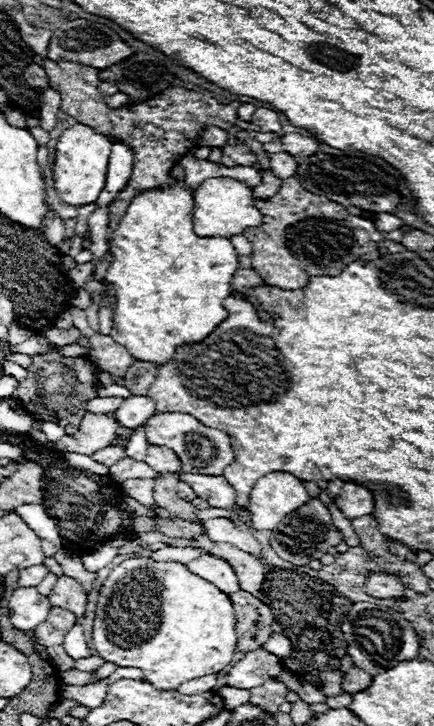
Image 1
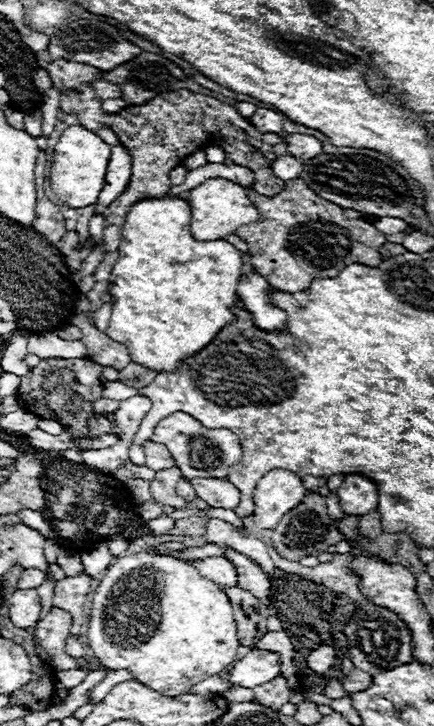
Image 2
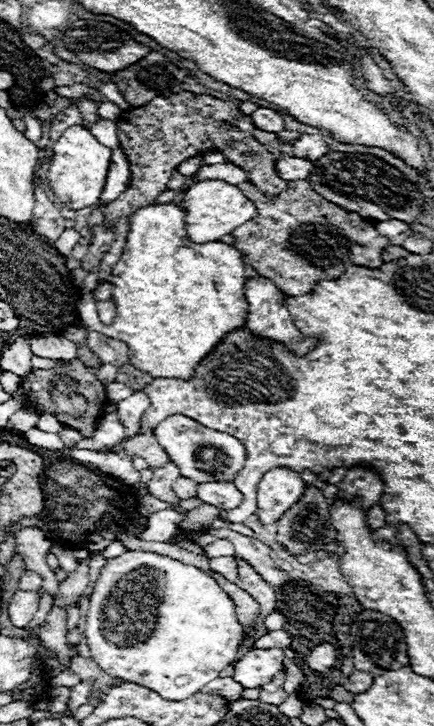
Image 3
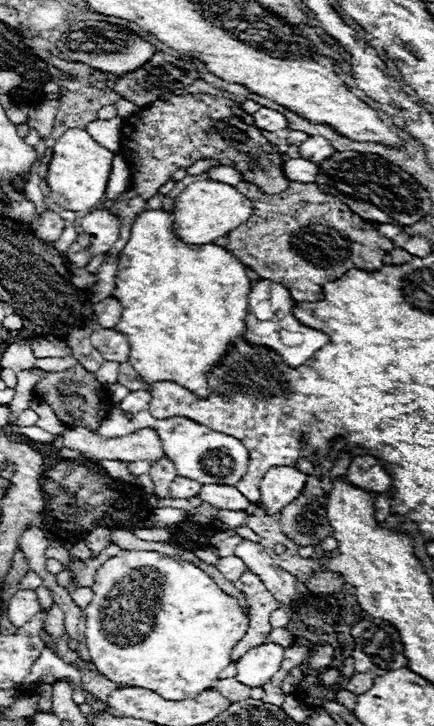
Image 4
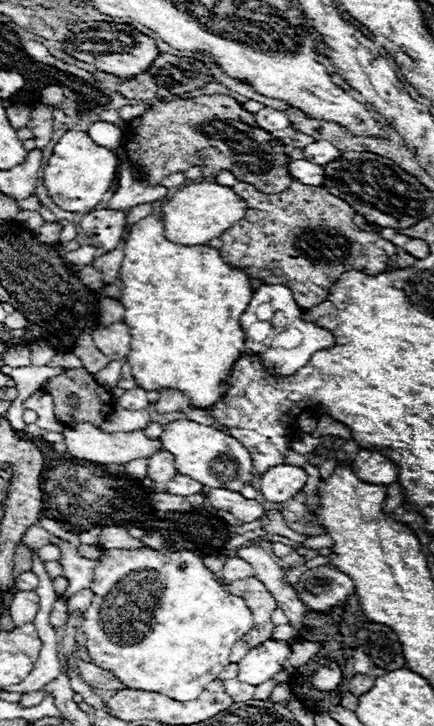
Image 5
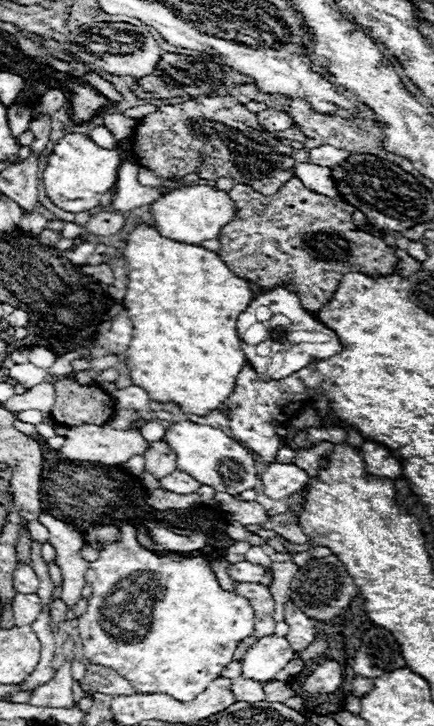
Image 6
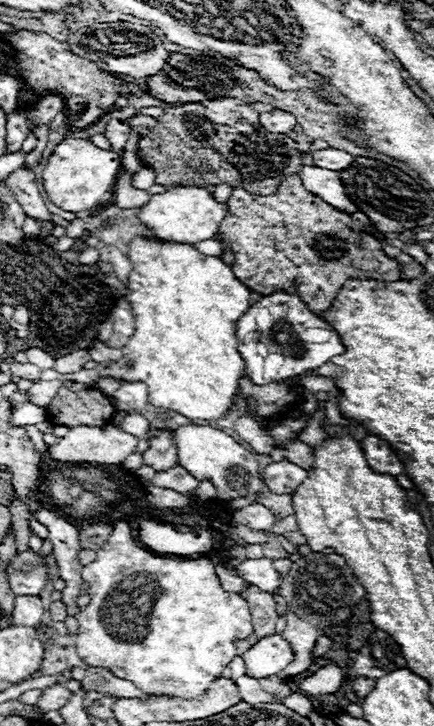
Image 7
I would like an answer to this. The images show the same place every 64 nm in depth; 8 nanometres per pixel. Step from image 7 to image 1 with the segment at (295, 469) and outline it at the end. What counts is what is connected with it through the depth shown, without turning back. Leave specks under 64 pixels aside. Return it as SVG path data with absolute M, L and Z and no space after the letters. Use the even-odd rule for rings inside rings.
M270 472L262 476L250 492L248 516L252 528L274 530L286 514L306 504L308 498L302 480L288 472Z

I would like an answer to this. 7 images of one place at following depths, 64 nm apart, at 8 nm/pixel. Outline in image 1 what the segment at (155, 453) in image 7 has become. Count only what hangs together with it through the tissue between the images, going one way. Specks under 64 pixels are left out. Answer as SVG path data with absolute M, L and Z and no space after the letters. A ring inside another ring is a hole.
M164 472L164 474L158 474L154 478L154 482L156 482L154 484L154 500L156 500L158 508L166 508L168 512L172 512L172 514L176 514L176 516L180 516L184 520L190 520L190 522L198 520L194 516L196 508L190 502L178 498L178 494L176 494L178 474Z

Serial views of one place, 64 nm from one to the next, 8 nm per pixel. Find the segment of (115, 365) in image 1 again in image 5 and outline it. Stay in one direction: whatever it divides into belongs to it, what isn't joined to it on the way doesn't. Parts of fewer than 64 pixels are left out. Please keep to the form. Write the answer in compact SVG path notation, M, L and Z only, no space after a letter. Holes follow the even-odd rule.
M124 322L97 328L92 333L92 339L96 348L112 360L122 360L128 354L126 346L130 346L130 334Z

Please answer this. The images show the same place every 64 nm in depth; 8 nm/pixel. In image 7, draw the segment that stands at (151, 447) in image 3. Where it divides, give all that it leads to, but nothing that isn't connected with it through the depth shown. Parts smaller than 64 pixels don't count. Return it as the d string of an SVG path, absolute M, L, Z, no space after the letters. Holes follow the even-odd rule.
M106 424L104 428L96 428L96 426L74 426L70 428L70 432L60 438L54 446L48 448L50 456L58 462L98 462L98 464L120 464L130 452L136 450L138 438L122 432L120 428Z

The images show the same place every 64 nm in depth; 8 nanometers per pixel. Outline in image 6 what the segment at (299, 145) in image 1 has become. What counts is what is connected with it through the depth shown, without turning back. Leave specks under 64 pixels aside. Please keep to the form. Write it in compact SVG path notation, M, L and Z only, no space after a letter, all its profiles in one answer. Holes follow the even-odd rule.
M330 144L312 148L312 150L308 150L308 154L310 154L310 162L312 164L326 166L326 168L334 168L338 164L344 164L348 160L348 156L350 156L350 152L340 150L340 148L334 148Z

